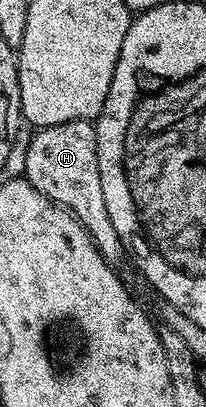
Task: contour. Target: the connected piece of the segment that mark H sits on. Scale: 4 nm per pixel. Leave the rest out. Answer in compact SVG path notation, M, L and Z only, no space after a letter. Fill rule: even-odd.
M72 120L71 122L36 129L29 137L26 168L23 176L24 179L28 180L31 187L39 190L39 194L43 194L61 208L68 208L72 216L87 230L87 234L100 252L110 254L109 252L119 248L117 231L115 226L111 226L111 214L107 214L107 206L103 202L103 182L97 161L97 130L90 121Z

